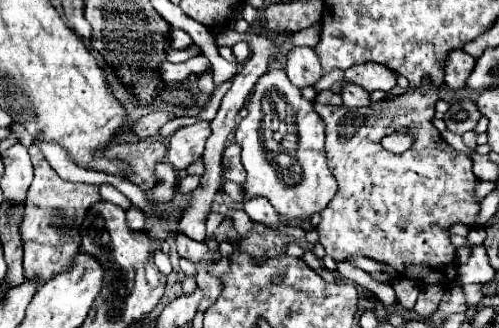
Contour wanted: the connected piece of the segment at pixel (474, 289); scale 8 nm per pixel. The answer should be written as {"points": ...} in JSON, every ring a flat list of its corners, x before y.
{"points":[[467,284,463,285,463,293,467,299,467,305,477,305,481,301,481,284]]}

